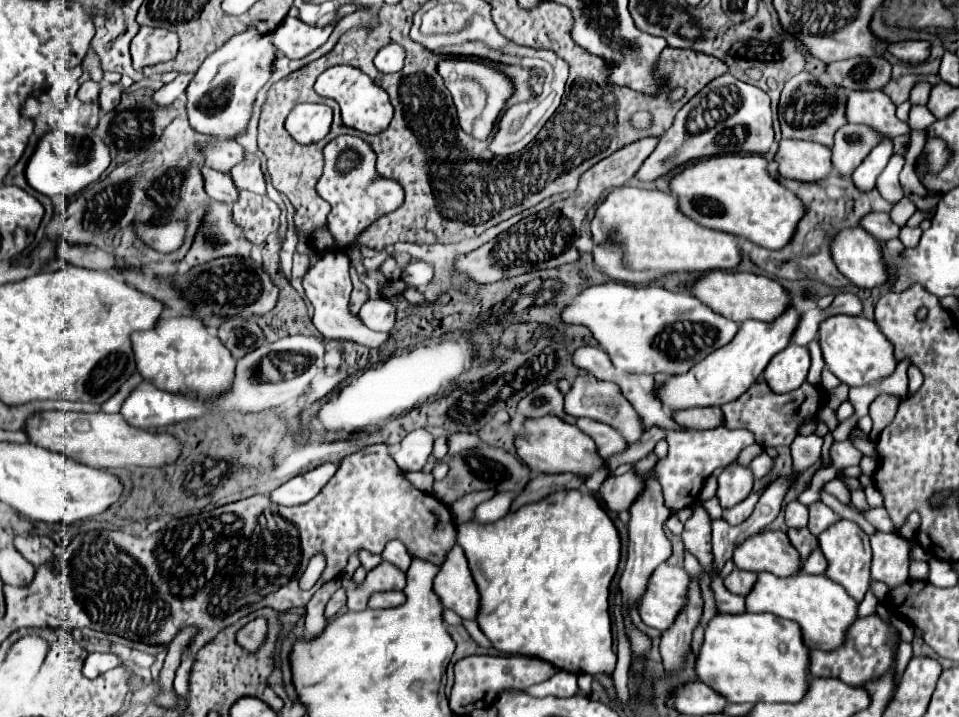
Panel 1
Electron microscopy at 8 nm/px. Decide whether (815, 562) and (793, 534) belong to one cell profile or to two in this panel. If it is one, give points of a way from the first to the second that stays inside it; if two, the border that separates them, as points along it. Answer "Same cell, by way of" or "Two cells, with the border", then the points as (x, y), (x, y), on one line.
Two cells, with the border (804, 561), (807, 559), (809, 552), (813, 551), (813, 548), (819, 547)

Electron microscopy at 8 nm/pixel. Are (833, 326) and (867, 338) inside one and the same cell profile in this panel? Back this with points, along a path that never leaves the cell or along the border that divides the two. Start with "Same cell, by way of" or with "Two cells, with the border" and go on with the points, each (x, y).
Same cell, by way of (834, 320)

